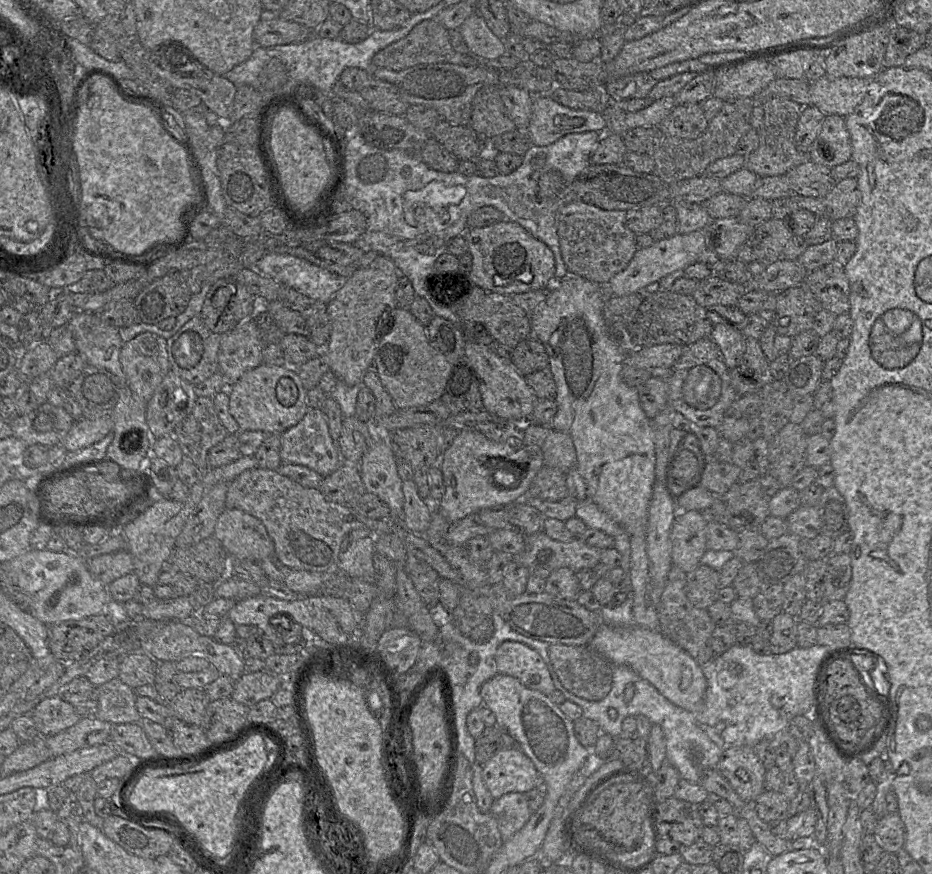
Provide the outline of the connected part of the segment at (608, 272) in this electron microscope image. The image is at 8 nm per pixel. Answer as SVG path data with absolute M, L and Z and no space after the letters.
M572 201L556 213L556 228L562 259L569 274L576 274L600 285L607 285L611 278L626 268L638 247L636 234L626 226L626 211L605 210L582 201Z

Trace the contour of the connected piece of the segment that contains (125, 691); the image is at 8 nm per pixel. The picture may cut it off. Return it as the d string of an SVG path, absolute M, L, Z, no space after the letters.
M118 677L98 687L96 717L113 725L140 723L135 690Z

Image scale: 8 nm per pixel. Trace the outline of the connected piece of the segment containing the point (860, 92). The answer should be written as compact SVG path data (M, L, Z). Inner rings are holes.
M824 75L810 82L810 105L816 106L825 115L846 117L858 106L866 94L873 89L874 77L830 77Z

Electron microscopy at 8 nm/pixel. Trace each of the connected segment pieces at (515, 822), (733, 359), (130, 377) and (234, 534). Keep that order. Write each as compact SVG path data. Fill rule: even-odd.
M509 792L494 799L490 813L497 821L503 842L519 831L532 815L524 793Z
M716 324L710 337L720 347L729 369L744 364L746 337L740 329L727 324Z
M151 332L123 344L120 363L132 392L145 404L170 372L167 340Z
M227 509L218 517L213 535L226 552L237 559L260 563L274 557L274 543L263 523L239 509Z

